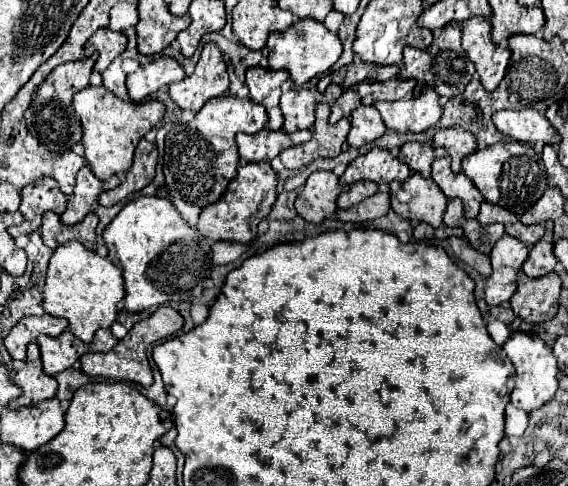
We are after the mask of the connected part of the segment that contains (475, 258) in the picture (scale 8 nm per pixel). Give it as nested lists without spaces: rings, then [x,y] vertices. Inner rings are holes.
[[[451,237],[449,243],[451,243],[451,247],[453,247],[455,257],[459,257],[465,265],[469,265],[469,267],[473,267],[475,271],[479,271],[481,277],[489,277],[489,275],[491,275],[489,257],[483,255],[483,253],[479,253],[479,251],[475,251],[475,249],[467,243],[465,237],[461,237],[461,239]]]

